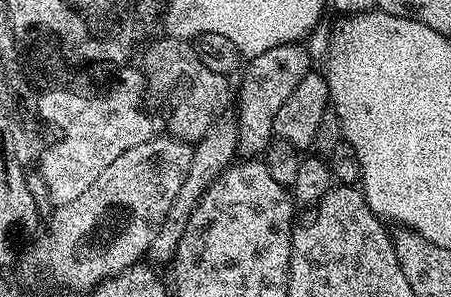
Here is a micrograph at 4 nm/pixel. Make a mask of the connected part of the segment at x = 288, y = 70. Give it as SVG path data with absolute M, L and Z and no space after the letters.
M292 42L283 44L279 48L267 48L267 52L248 59L243 70L245 75L241 78L241 87L238 90L236 87L235 90L237 148L242 155L264 155L270 142L274 141L273 125L275 116L279 116L279 108L283 108L287 96L295 92L295 84L299 84L303 76L311 73L309 54L303 47L304 45Z

